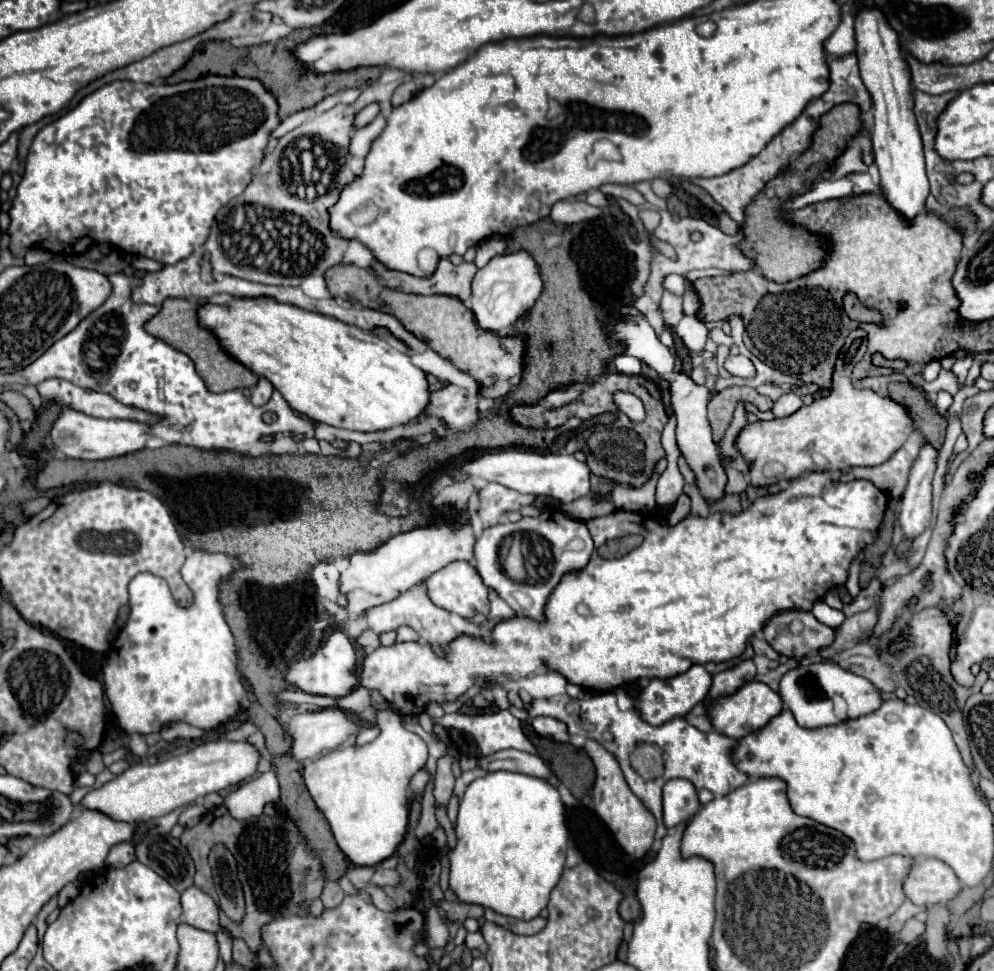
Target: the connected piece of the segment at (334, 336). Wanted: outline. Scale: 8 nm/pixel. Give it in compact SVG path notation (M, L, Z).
M268 297L234 299L228 305L206 303L200 307L200 325L216 329L220 343L228 349L228 353L232 353L232 357L236 357L236 361L252 369L258 377L266 377L292 405L292 409L316 423L370 433L426 419L430 403L426 373L418 369L402 349L392 347L372 331L364 331L328 315L278 303Z

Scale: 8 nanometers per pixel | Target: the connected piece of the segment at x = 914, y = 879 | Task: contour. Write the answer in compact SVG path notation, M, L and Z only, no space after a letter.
M920 859L912 867L912 873L904 881L906 897L922 907L948 903L960 893L962 885L944 861L940 859Z

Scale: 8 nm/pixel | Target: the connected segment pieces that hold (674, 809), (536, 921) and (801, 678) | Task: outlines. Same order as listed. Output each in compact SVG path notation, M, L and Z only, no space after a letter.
M672 779L664 785L664 825L676 827L698 811L698 795L690 781Z
M486 909L484 917L488 921L492 921L492 923L496 923L496 925L502 925L502 927L510 929L512 933L518 933L518 935L534 935L534 933L542 931L544 925L546 925L546 919L542 919L542 917L522 921L522 919L514 919L514 917L504 917L504 915L500 915L500 913L492 911L492 909Z
M830 661L814 663L808 667L796 667L788 671L780 681L780 697L784 701L784 707L790 709L794 719L806 729L856 719L876 711L882 705L880 691L870 681L864 681L864 677L848 673Z

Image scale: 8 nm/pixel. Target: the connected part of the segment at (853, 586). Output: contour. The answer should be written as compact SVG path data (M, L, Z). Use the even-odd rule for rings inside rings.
M856 559L856 561L852 563L852 567L850 567L850 577L848 577L848 581L846 581L846 589L848 589L848 593L852 595L852 599L856 599L858 593L860 593L860 587L858 587L858 571L860 571L860 561Z

